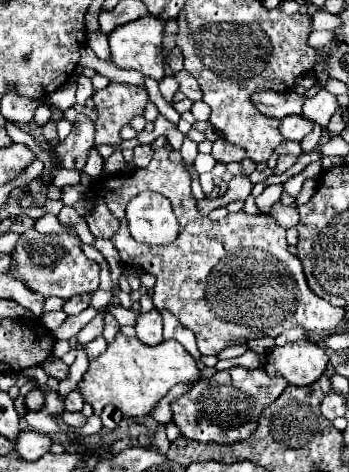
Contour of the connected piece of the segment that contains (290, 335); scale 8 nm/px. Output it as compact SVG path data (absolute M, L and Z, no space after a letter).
M293 328L293 330L285 330L283 334L279 334L279 336L275 338L275 342L277 342L277 346L283 346L283 344L289 344L289 342L297 342L297 340L301 340L301 338L303 338L303 332L305 332L305 330L301 330L301 328Z

